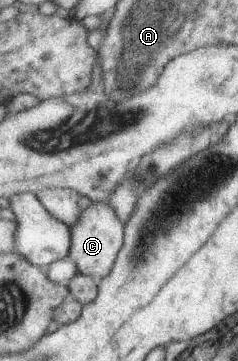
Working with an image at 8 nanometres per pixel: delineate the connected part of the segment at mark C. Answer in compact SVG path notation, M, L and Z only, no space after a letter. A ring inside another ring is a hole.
M93 200L78 217L71 228L72 246L69 257L78 268L78 272L90 275L100 282L114 269L116 259L123 250L125 224L122 224L116 211L107 200Z

